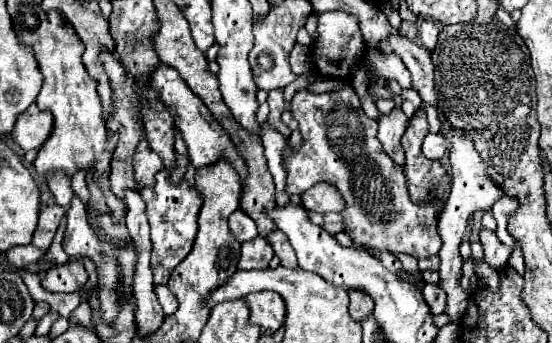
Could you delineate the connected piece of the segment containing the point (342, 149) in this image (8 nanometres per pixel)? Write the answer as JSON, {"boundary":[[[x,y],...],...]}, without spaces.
{"boundary":[[[352,86],[328,94],[296,92],[290,112],[300,124],[302,146],[290,148],[286,144],[282,150],[288,194],[304,194],[304,190],[314,184],[328,182],[336,186],[344,198],[346,210],[340,212],[346,226],[344,232],[356,246],[394,254],[406,252],[418,260],[438,254],[442,246],[438,216],[444,200],[434,198],[424,204],[412,202],[404,168],[396,166],[396,162],[384,154],[384,148],[376,138],[376,120],[370,120],[364,114]]]}

